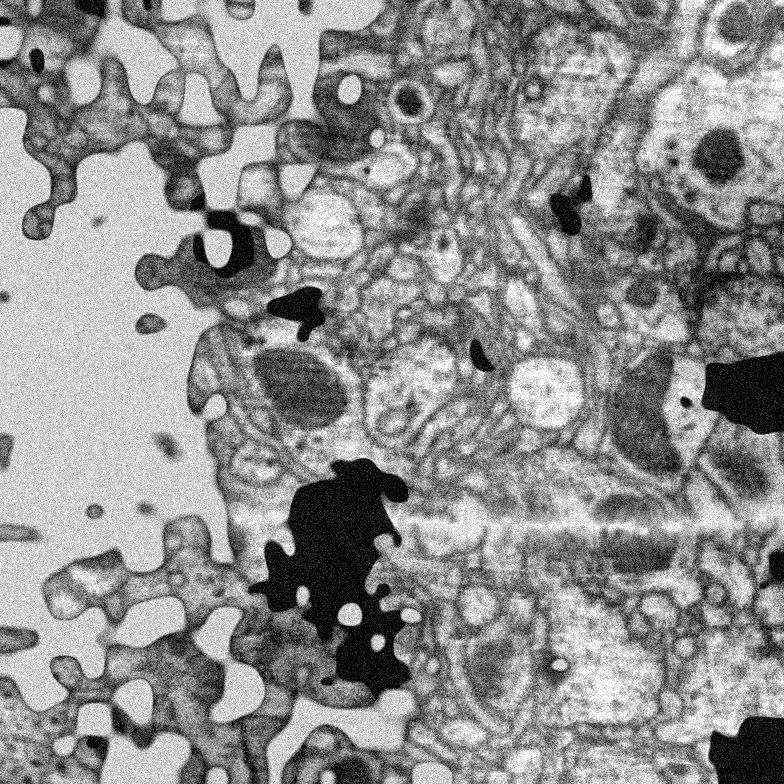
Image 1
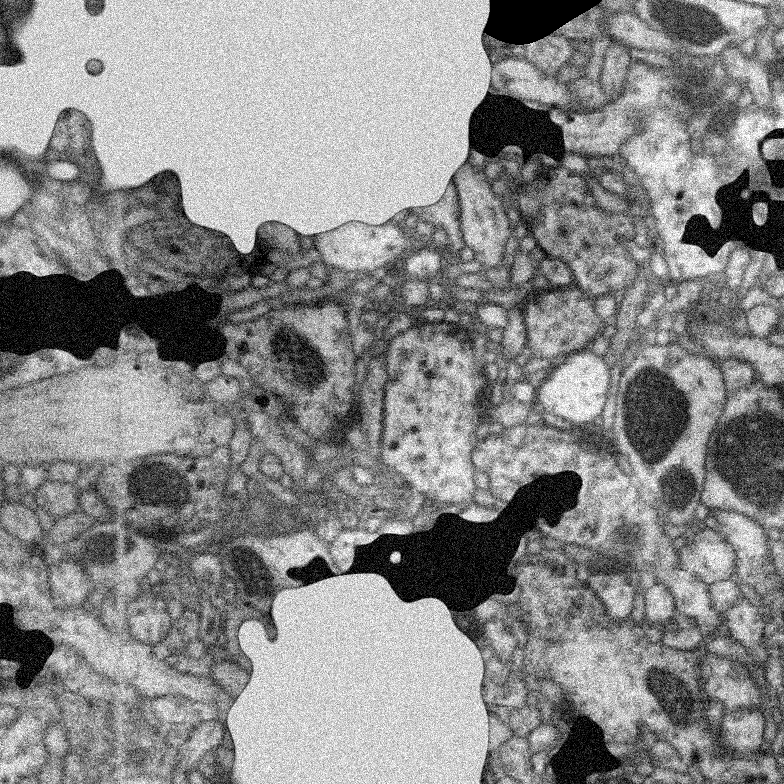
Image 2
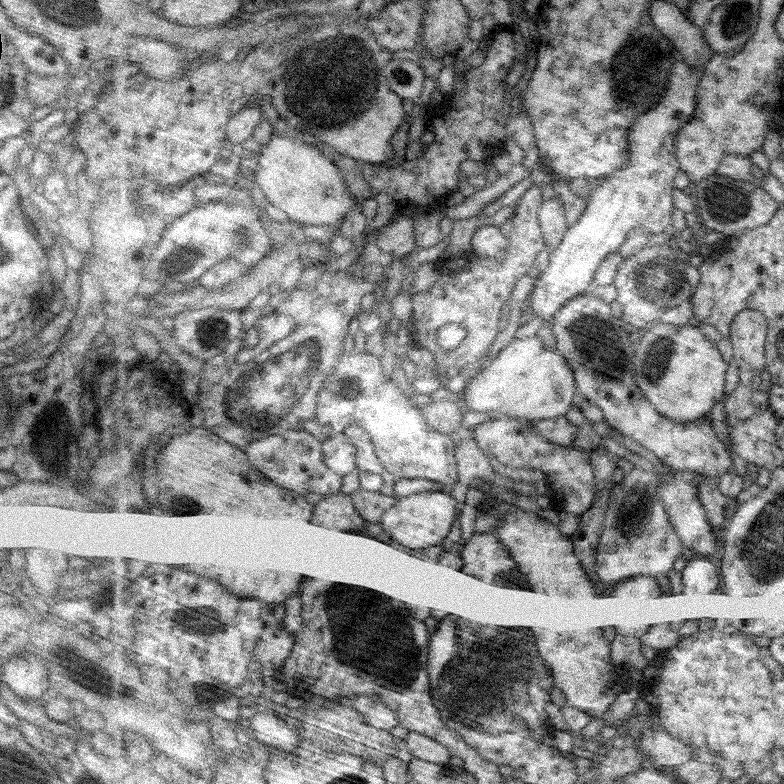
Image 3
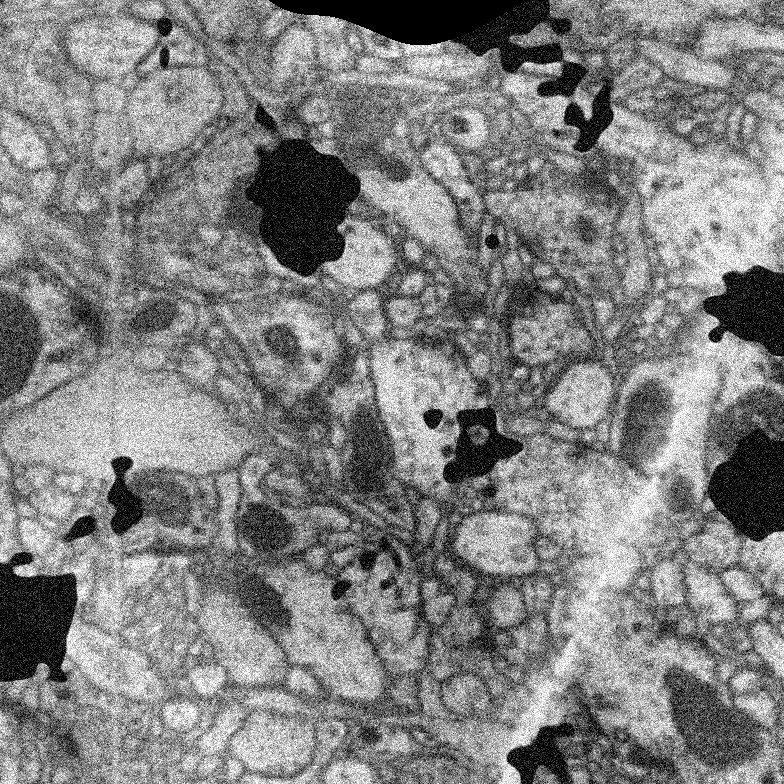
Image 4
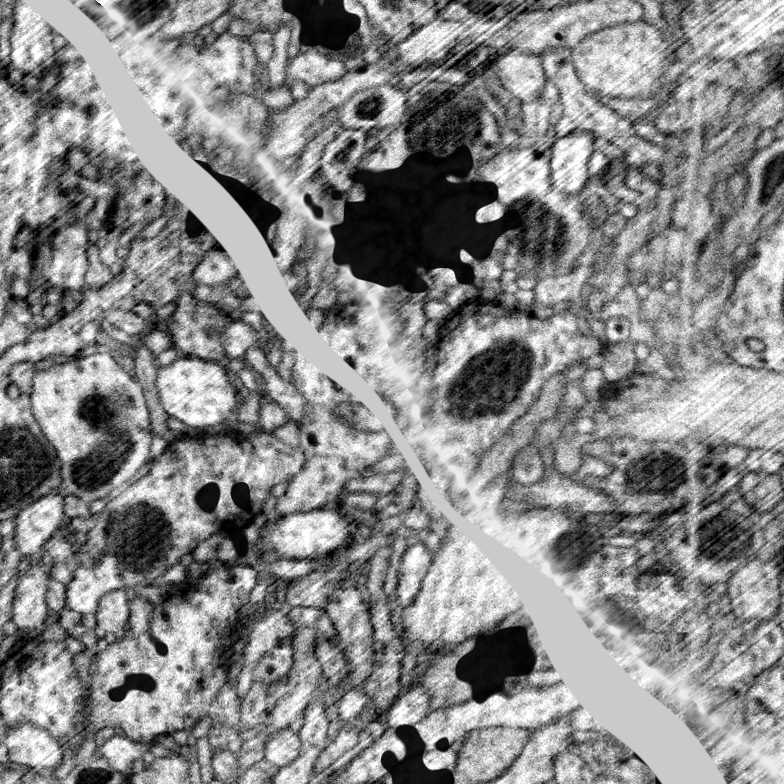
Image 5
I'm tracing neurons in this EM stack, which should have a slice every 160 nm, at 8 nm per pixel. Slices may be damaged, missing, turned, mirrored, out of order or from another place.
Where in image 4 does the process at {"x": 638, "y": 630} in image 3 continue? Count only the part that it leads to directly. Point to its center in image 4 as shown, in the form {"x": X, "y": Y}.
{"x": 668, "y": 587}

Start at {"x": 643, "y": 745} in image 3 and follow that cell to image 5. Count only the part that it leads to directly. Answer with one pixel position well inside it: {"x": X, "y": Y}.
{"x": 26, "y": 746}

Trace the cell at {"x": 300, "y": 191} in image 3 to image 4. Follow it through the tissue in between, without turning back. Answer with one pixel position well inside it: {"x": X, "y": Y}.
{"x": 356, "y": 253}

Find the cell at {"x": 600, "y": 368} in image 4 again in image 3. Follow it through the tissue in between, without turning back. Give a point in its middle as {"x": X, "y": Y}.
{"x": 526, "y": 380}

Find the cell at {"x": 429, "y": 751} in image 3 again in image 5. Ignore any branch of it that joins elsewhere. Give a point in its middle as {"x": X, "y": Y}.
{"x": 278, "y": 751}

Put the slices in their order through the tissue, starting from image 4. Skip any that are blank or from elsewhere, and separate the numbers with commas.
4, 2, 5, 1, 3

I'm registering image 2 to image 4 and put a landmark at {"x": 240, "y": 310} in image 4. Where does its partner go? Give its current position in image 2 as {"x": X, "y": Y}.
{"x": 245, "y": 299}

